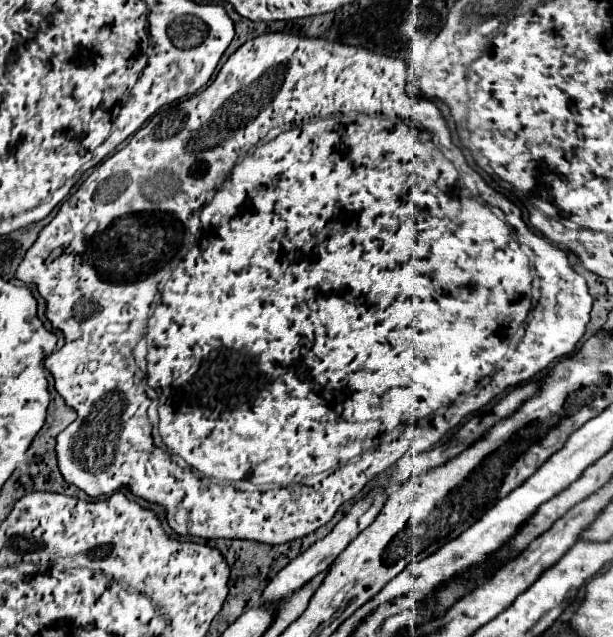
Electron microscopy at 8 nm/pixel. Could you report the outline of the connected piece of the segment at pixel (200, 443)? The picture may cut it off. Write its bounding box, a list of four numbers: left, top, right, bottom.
[16,33,592,545]

